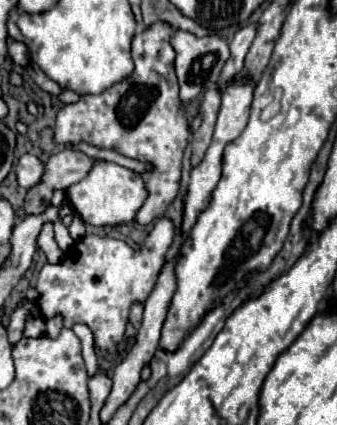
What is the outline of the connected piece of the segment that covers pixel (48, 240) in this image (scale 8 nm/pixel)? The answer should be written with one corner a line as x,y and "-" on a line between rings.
52,222
44,224
44,228
40,230
40,236
38,236
36,244
38,244
38,248
42,248
42,250
46,252
48,260
62,260
64,252
62,252
60,248
58,248
58,244
56,244
56,240
54,240
54,232
52,232

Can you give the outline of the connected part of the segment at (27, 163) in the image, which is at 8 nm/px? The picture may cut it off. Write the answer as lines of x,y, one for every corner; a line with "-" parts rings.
34,154
20,156
16,174
18,174
18,184
22,188
32,188
34,184
38,184
42,178
42,172
44,172
44,164
40,158
36,158

